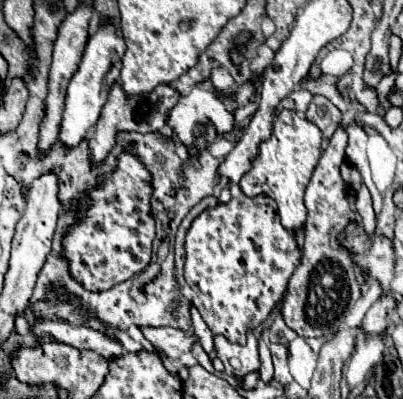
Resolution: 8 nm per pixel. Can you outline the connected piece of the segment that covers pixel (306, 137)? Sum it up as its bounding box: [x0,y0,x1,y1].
[240,110,322,230]

